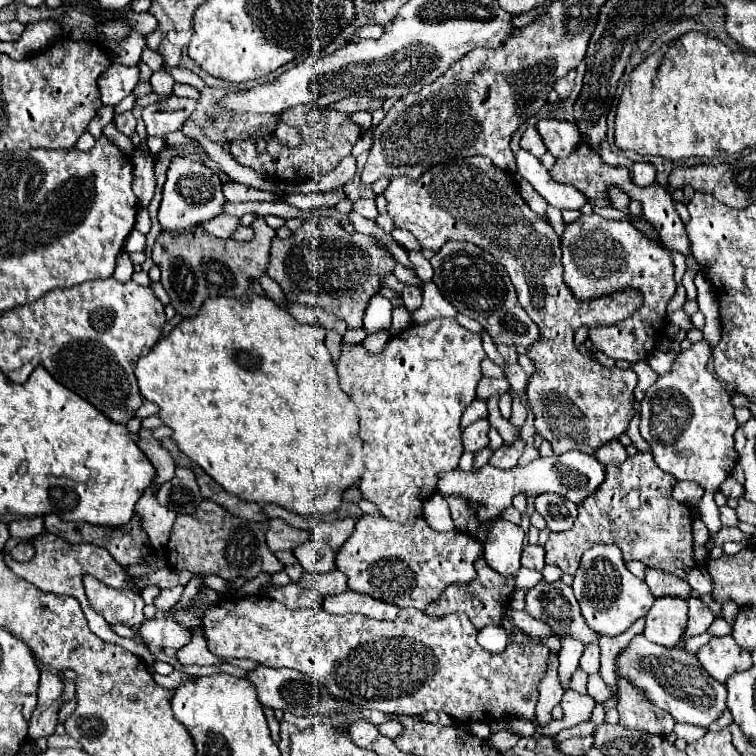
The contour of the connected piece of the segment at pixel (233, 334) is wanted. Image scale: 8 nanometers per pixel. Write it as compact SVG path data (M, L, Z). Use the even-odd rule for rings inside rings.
M267 296L253 298L207 298L195 318L185 318L171 330L169 336L163 336L153 350L139 358L135 366L135 376L139 380L139 390L145 400L155 402L161 412L161 420L173 428L173 440L179 448L199 464L217 484L221 484L229 494L235 494L247 502L259 504L277 504L297 514L325 514L333 512L341 504L341 494L345 488L359 482L365 464L363 464L363 442L359 438L359 416L351 398L341 390L339 376L333 364L329 350L325 348L325 328L301 324L287 310L279 308Z

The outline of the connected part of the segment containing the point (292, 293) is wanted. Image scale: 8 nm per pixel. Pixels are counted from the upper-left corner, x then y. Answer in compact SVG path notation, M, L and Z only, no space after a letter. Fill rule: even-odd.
M313 216L291 238L273 238L267 274L283 288L291 302L319 306L343 318L349 328L359 328L369 298L379 292L381 278L393 272L393 266L393 256L373 236L349 234L335 218Z

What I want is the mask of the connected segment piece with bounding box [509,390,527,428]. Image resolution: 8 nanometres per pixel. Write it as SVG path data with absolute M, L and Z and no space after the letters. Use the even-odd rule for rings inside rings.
M509 390L509 392L511 392L511 396L513 396L513 414L511 414L511 418L509 418L509 424L515 426L515 428L521 428L523 422L525 422L525 418L527 418L527 410L525 410L525 406L521 404L519 396L517 396L513 390Z

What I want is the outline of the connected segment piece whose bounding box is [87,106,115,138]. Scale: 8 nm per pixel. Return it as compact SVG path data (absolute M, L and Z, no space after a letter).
M101 106L101 108L99 108L99 112L97 112L97 116L95 116L95 118L91 120L91 124L87 126L89 134L91 134L93 138L99 138L99 136L101 136L101 132L103 132L103 128L105 128L107 124L111 124L111 122L113 122L113 118L115 118L113 108L111 108L111 106Z

